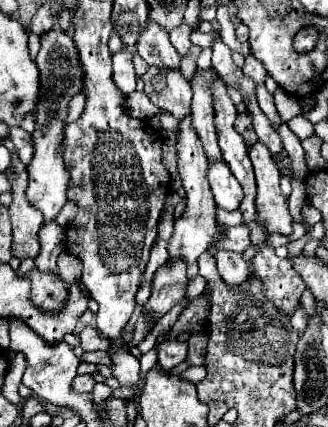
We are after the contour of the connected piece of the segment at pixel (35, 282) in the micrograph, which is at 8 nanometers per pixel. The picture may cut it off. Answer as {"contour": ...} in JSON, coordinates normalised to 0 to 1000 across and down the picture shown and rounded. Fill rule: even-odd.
{"contour":[[[101,625],[70,653],[95,658],[95,705],[137,733],[174,733],[204,714],[210,667],[174,639],[131,639]]]}

